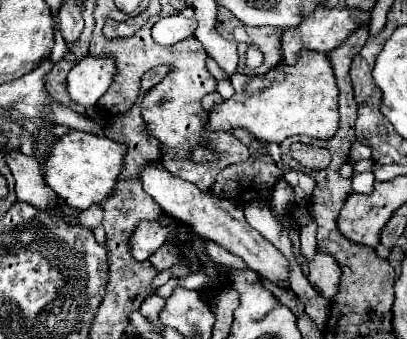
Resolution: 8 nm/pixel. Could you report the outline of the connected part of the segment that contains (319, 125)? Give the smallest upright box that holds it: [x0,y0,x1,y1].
[207,52,339,144]

